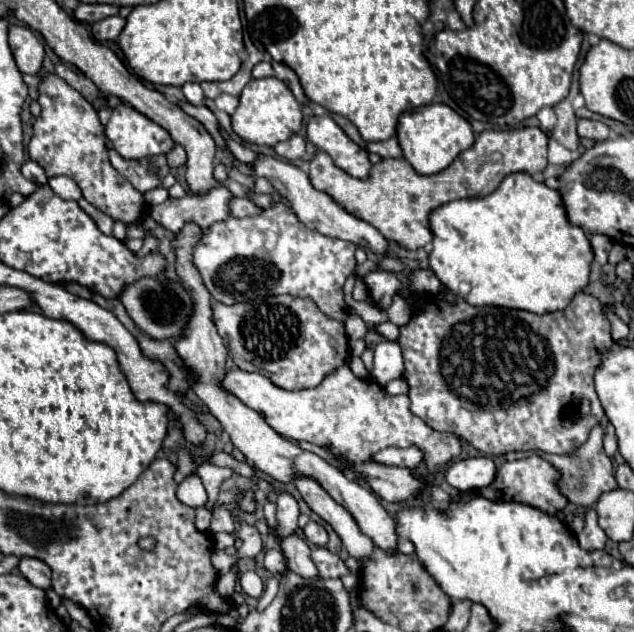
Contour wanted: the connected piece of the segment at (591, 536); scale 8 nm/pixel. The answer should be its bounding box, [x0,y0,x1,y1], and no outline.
[577,509,607,551]

